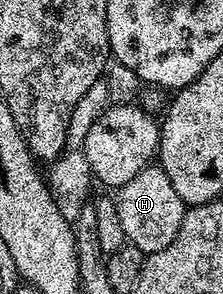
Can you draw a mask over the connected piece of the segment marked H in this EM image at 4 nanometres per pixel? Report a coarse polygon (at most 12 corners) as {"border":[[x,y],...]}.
{"border":[[159,164],[115,190],[127,244],[174,243],[186,206]]}

